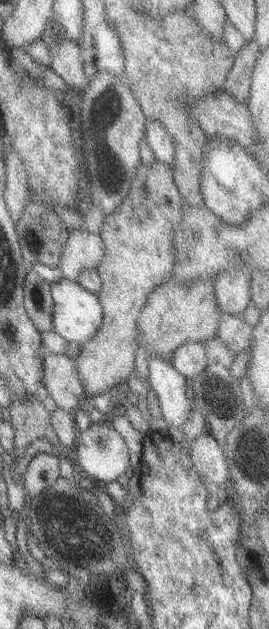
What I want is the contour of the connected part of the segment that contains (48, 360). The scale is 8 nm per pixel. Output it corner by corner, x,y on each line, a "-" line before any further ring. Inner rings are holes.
45,347
42,348
42,374
43,374
43,391
51,397
57,408
73,415
75,410
79,409
79,401
85,396
83,383
77,377
74,360
69,359
66,354
53,354
47,352

